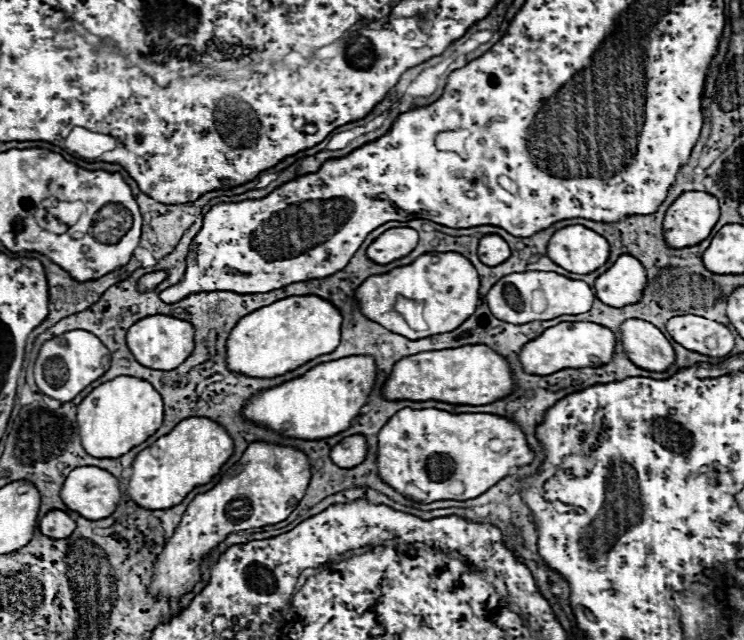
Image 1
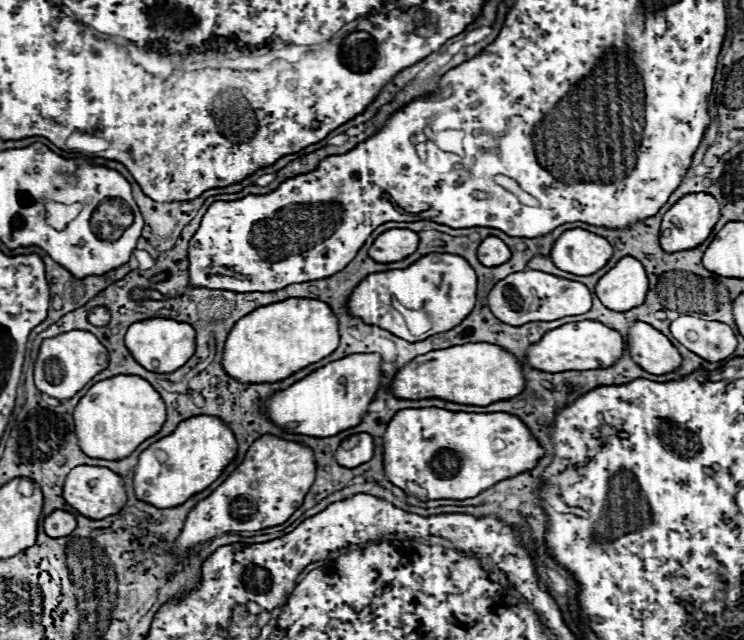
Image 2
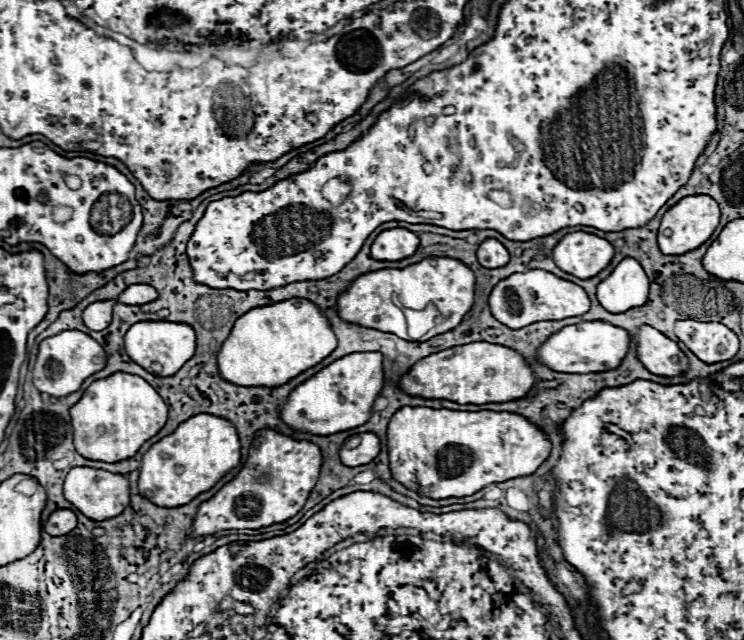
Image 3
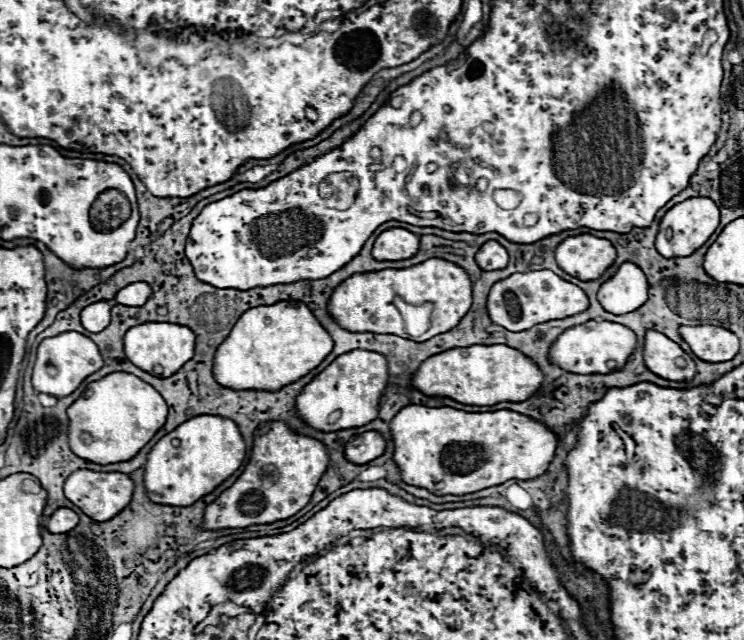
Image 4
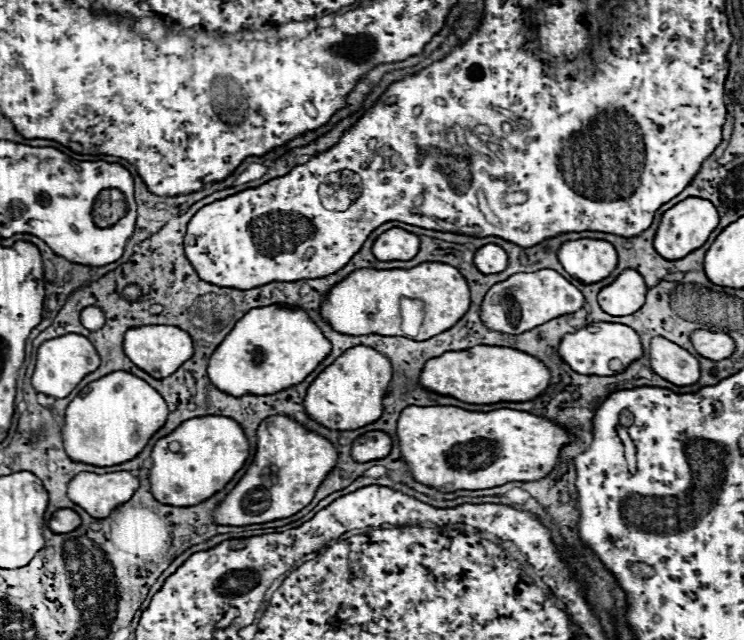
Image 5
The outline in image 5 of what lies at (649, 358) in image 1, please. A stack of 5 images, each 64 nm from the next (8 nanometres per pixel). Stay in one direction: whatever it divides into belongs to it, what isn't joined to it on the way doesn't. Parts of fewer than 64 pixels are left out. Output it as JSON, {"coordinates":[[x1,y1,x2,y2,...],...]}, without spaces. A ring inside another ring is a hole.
{"coordinates":[[662,336,652,340,648,358,654,372,676,386,690,386,700,378,698,358]]}

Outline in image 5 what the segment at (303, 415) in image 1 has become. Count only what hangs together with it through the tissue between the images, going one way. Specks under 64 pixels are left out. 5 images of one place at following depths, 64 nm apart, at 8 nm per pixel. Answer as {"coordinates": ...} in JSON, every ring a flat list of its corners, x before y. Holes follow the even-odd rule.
{"coordinates":[[354,346,316,376,304,396,304,408,316,422,326,428,356,430,376,422,382,416,382,400,388,392,390,380,392,364,382,352,376,352,368,346]]}

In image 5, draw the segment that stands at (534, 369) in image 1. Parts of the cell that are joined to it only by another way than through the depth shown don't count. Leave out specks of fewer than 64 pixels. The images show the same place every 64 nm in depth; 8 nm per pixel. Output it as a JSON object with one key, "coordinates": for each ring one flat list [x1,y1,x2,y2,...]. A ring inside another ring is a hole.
{"coordinates":[[596,322,596,324,590,324,586,328,578,330,578,332,566,334,560,342,558,354,578,374,584,374,584,376,614,376,618,372,610,370,610,360,618,358,624,366,628,366,628,364,632,364,632,362,636,362,644,356,644,348,642,348,640,336,632,328,628,328,624,324]]}

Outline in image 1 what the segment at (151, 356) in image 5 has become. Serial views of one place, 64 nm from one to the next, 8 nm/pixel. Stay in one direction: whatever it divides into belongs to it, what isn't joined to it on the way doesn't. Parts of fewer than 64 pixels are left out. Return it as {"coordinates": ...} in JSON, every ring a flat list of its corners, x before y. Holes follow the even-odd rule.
{"coordinates":[[162,314,146,316,128,328,126,342,128,342,128,348,132,350,132,354,136,356,136,360,140,364,144,364,146,368,172,370,172,368,178,368,192,354,194,328,190,322,184,322,184,320,178,320,172,316,162,316]]}

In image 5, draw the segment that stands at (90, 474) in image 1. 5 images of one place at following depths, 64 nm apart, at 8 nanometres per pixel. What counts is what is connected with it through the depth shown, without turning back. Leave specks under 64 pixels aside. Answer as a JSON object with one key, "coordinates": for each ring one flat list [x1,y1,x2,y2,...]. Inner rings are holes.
{"coordinates":[[82,472,68,484,68,496,90,516,106,518,114,508,128,502,138,486,140,480,130,472]]}

